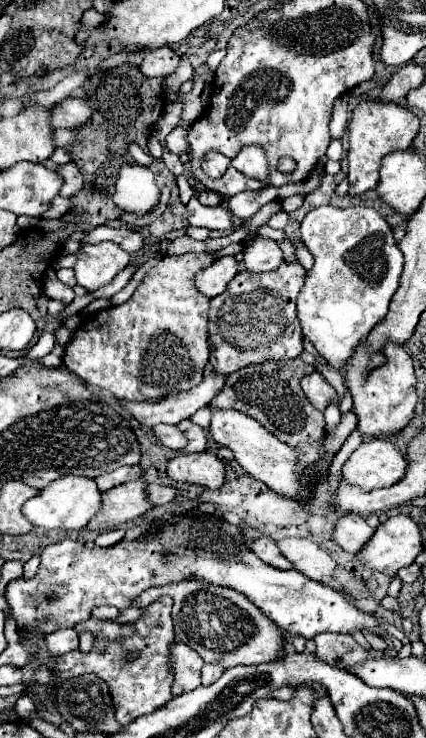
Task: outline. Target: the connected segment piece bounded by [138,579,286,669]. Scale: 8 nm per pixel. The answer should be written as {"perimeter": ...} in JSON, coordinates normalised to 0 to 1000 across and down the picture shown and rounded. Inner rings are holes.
{"perimeter":[[[441,785],[408,793],[347,798],[333,804],[333,809],[324,809],[324,822],[347,822],[357,814],[371,814],[390,806],[408,814],[404,839],[413,866],[451,877],[484,898],[516,898],[526,907],[540,907],[549,901],[606,901],[667,890],[667,855],[643,847],[606,822],[596,822],[577,806],[549,798]]]}

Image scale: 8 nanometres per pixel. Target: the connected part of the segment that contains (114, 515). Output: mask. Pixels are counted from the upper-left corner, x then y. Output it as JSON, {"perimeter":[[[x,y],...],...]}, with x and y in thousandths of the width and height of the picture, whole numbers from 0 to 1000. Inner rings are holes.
{"perimeter":[[[329,646],[319,652],[286,654],[239,668],[239,690],[230,692],[230,701],[211,706],[207,717],[225,717],[225,720],[268,717],[357,690],[357,679],[343,668],[343,657],[347,657],[343,649]]]}

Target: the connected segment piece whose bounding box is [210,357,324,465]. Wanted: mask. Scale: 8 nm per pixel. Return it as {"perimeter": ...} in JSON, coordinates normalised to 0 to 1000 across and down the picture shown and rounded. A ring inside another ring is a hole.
{"perimeter":[[[704,484],[685,489],[624,489],[610,495],[577,495],[531,508],[521,533],[507,533],[507,538],[493,543],[493,551],[498,554],[554,554],[601,568],[615,579],[634,581],[634,587],[643,587],[657,598],[700,608],[700,617],[704,617],[700,630],[728,630],[746,625],[761,614],[761,606],[756,606],[761,562],[756,557],[728,549],[728,543],[709,533],[704,516],[709,511],[737,503],[742,503],[737,495],[704,489]]]}

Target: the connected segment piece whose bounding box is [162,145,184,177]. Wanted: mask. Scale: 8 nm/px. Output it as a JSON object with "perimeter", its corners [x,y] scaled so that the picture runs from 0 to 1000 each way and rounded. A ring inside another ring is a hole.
{"perimeter":[[[385,196],[385,210],[380,210],[380,218],[385,218],[385,224],[418,240],[418,237],[427,237],[432,234],[432,224],[427,224],[427,218],[413,213],[413,210],[404,210],[399,205],[390,205],[390,196]]]}

